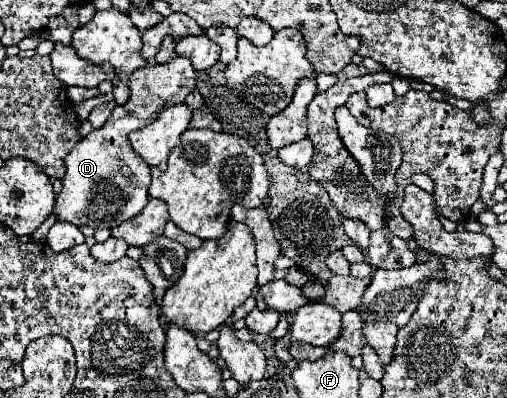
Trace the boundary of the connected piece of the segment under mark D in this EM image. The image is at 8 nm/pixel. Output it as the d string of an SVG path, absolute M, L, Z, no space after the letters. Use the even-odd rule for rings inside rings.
M177 53L167 63L147 63L129 75L131 97L125 105L117 105L99 129L83 137L65 157L63 189L55 199L53 215L57 221L73 223L75 227L89 225L93 229L113 229L123 221L133 219L147 205L147 185L151 183L149 167L129 145L127 135L153 123L161 109L181 103L195 89L195 69L189 59Z

